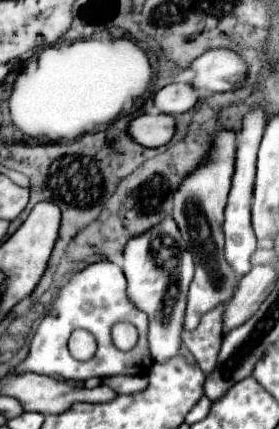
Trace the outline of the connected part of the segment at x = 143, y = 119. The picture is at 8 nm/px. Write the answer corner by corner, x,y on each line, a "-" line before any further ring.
139,115
129,123
127,129
129,137
145,147
161,147
169,143
169,139
175,133
175,119
173,115

